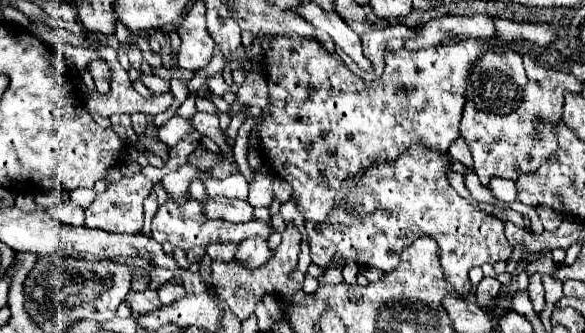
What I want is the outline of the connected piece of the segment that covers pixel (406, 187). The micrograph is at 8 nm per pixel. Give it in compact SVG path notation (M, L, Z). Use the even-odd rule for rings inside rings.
M412 145L392 165L374 165L344 181L344 189L340 189L328 221L306 221L312 261L318 267L328 267L332 255L340 253L346 261L372 265L388 273L400 263L404 247L422 235L430 235L440 245L444 275L452 281L454 289L470 295L470 267L508 261L512 247L504 237L504 223L500 219L478 211L450 187L446 177L448 163L448 155L434 153L424 145Z

